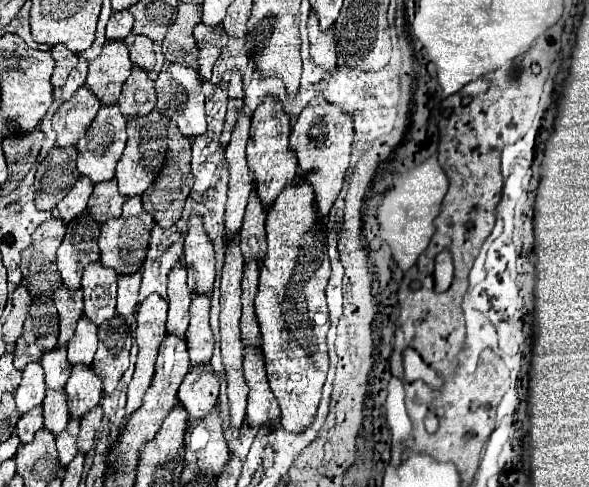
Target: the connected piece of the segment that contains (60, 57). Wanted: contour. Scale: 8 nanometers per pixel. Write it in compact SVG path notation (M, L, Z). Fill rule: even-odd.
M57 44L51 48L51 54L55 58L55 72L51 76L53 86L63 86L67 82L69 72L77 66L77 56L63 44Z

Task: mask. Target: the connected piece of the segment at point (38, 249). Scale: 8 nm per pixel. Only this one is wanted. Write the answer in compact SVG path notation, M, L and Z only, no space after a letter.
M51 218L33 232L33 242L23 252L21 272L33 300L53 302L53 292L63 286L55 266L55 250L63 236L65 224L59 218Z

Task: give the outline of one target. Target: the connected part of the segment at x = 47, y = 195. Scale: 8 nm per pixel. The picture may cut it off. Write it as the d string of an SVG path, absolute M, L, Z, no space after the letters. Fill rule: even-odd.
M55 146L37 166L35 174L37 210L51 210L61 198L65 198L69 188L73 188L73 184L79 180L75 158L77 158L75 146L65 148ZM57 152L61 152L61 156L57 156Z

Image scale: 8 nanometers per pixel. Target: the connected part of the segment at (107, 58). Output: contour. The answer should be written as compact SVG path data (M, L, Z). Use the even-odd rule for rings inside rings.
M121 40L105 42L101 56L89 62L87 86L105 104L113 106L121 94L121 84L131 72L131 60L127 46Z

